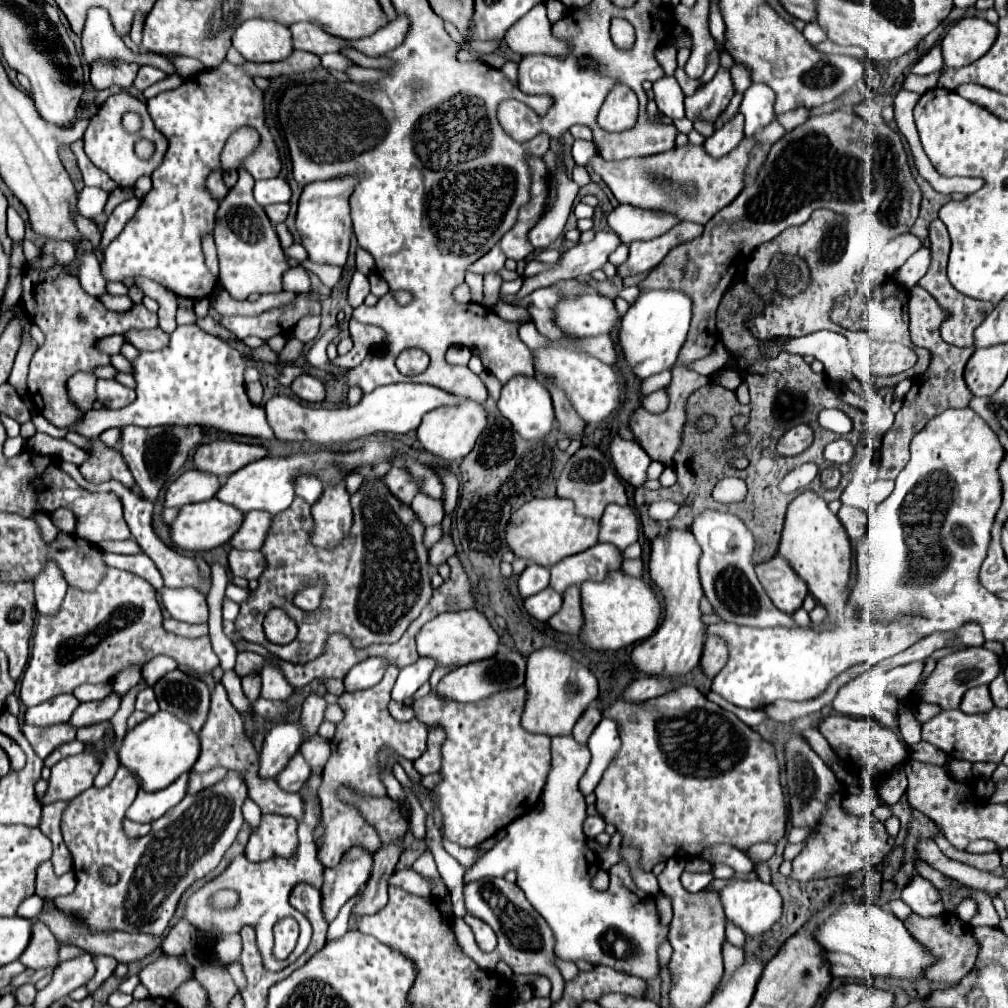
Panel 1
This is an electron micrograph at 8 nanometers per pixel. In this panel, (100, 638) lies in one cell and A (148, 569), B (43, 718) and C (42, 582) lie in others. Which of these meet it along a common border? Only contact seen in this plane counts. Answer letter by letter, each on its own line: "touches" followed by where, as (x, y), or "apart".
A: touches (136, 575)
B: touches (51, 699)
C: touches (58, 610)

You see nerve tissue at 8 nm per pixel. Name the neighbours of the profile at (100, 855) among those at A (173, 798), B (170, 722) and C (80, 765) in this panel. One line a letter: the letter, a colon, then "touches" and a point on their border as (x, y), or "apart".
A: touches (131, 803)
B: touches (132, 775)
C: touches (80, 793)

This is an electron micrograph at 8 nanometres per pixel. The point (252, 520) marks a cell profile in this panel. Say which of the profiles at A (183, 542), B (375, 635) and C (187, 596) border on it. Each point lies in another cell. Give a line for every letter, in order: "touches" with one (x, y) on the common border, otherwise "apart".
A: touches (237, 529)
B: touches (266, 532)
C: apart

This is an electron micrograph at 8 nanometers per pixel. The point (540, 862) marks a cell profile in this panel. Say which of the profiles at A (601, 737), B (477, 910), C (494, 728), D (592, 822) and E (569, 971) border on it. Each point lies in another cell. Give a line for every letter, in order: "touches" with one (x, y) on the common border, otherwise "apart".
A: touches (585, 771)
B: touches (539, 914)
C: touches (548, 770)
D: touches (583, 829)
E: touches (564, 959)

